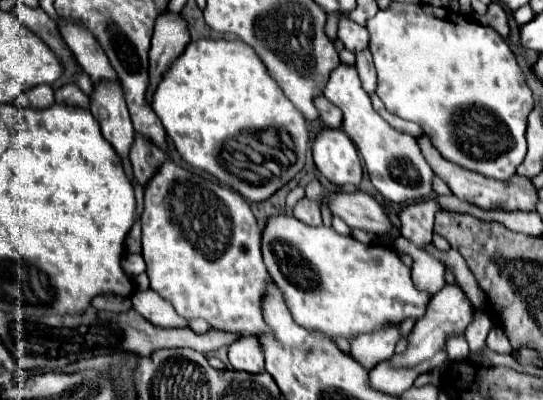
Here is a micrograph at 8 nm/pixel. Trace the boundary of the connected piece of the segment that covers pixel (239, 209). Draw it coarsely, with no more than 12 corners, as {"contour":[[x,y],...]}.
{"contour":[[166,159],[144,191],[150,287],[184,319],[270,331],[246,199]]}

